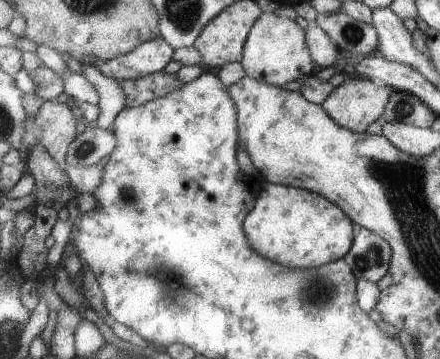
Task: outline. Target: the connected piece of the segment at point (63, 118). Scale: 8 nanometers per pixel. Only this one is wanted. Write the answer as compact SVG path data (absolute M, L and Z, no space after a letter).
M46 101L35 116L29 115L27 119L27 135L22 151L28 154L35 145L45 145L60 169L66 171L69 147L80 135L76 127L78 116L70 104Z

